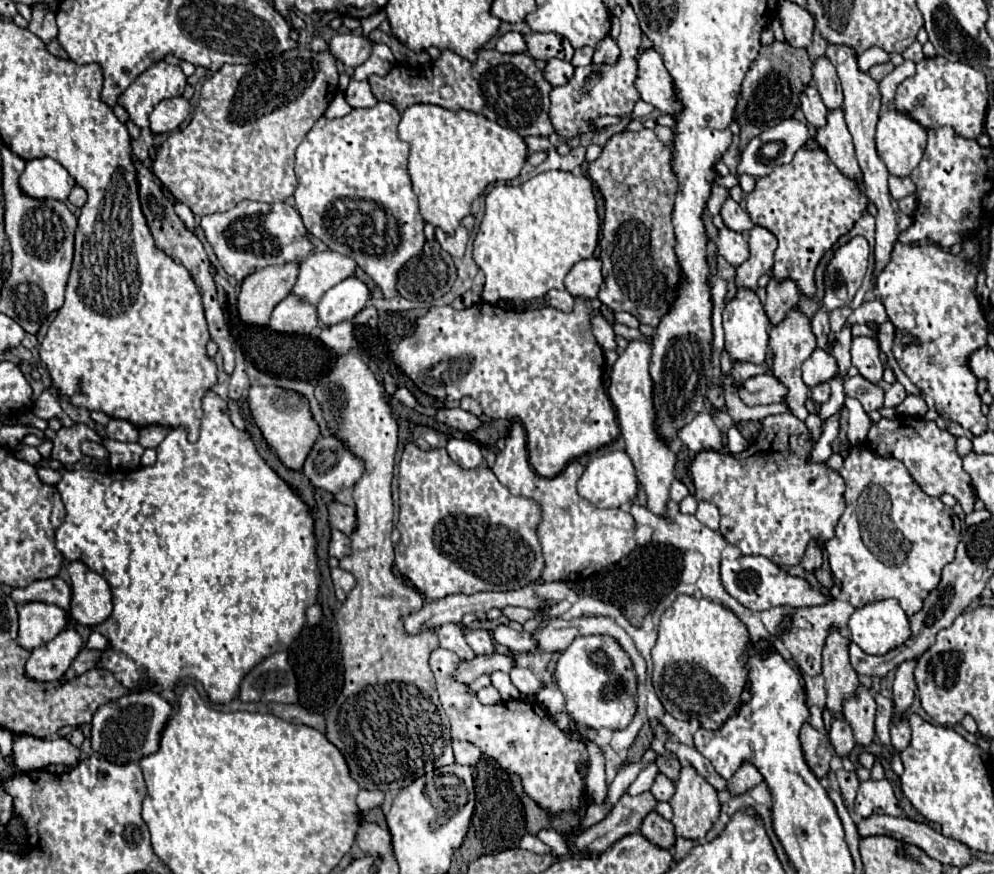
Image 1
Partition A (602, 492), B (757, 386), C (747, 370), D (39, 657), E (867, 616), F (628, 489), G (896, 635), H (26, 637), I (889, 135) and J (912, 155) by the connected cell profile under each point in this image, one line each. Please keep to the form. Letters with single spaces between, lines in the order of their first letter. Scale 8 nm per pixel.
A F
B
C
D
E G
H
I J

